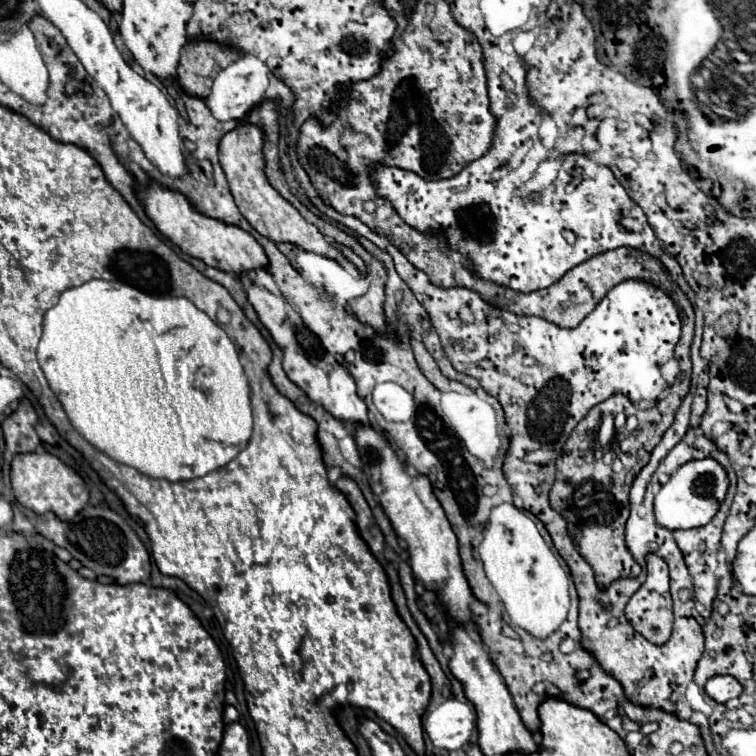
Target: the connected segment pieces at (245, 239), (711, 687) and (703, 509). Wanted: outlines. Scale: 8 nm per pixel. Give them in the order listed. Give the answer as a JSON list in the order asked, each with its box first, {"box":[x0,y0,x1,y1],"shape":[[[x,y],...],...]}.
[{"box":[139,183,267,275],"shape":[[[151,183],[151,189],[145,189],[143,185],[139,185],[139,199],[145,205],[147,217],[155,223],[155,227],[171,243],[175,243],[183,253],[187,253],[195,259],[201,259],[209,267],[215,267],[215,269],[227,271],[227,273],[235,273],[235,275],[267,267],[267,255],[265,255],[263,247],[253,239],[251,233],[243,231],[241,227],[225,225],[217,219],[199,215],[181,193],[169,191],[157,183]]]},{"box":[705,675,743,703],"shape":[[[717,675],[717,677],[711,677],[707,683],[705,683],[705,693],[717,701],[717,703],[727,703],[729,699],[735,699],[743,693],[743,687],[741,683],[731,677],[731,675]]]},{"box":[655,459,727,531],"shape":[[[715,459],[689,461],[681,465],[655,495],[655,521],[657,525],[671,531],[707,525],[719,511],[725,493],[727,493],[727,473]]]}]

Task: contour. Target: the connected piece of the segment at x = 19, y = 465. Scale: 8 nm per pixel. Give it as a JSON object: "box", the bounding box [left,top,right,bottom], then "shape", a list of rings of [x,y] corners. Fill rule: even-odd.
{"box":[9,452,89,519],"shape":[[[48,452],[15,455],[11,461],[9,477],[15,499],[35,513],[51,511],[57,515],[57,519],[73,519],[89,501],[89,489],[83,479],[71,467],[67,467],[63,461]]]}

